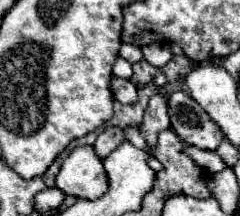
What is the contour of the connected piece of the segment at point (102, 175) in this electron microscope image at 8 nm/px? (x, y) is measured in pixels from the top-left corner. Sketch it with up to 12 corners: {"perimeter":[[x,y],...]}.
{"perimeter":[[92,145],[64,159],[56,187],[66,195],[98,199],[108,175]]}

